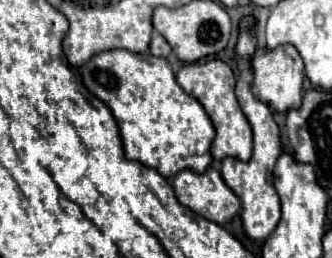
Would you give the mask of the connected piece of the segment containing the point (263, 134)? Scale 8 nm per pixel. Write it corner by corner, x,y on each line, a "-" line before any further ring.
245,18
241,22
241,34
239,34
239,42
235,46
235,52
239,56
241,74
237,78
235,90
237,90
237,100
241,104
241,110
245,112
245,116
253,128
253,156
247,162
241,162
241,160
229,156
229,158
221,160
219,170
221,170
225,184
241,198
241,204
243,204
241,220
243,220
247,236
251,236
253,240
265,240
275,230
277,222
281,220
281,200
273,186
273,168
275,168
275,160
281,152
281,140
279,140
279,126
275,124
269,106
265,102
257,100
251,92
253,74
249,68
249,56
255,52
255,46
257,46
257,38
251,34
251,26
253,26
251,18

